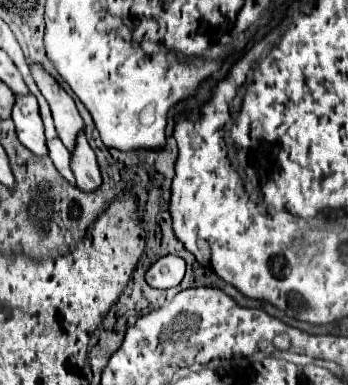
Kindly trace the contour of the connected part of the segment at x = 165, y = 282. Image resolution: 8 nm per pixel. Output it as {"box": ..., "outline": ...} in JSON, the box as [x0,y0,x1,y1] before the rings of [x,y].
{"box":[146,256,186,290],"outline":[[[164,256],[156,260],[146,272],[146,282],[156,290],[168,290],[182,282],[186,264],[180,256]]]}

